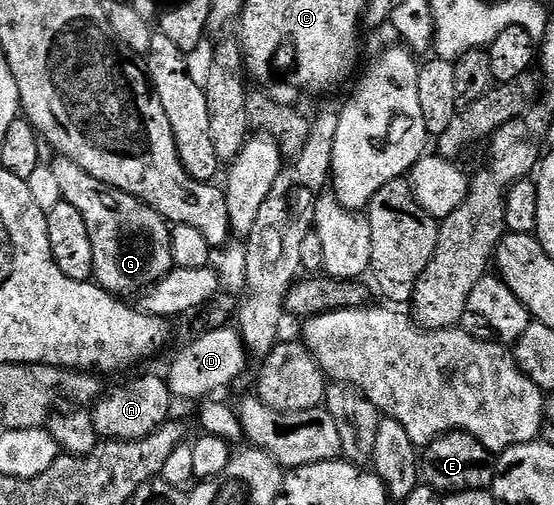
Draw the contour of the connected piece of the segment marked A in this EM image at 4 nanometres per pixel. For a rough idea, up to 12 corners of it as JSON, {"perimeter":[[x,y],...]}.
{"perimeter":[[138,377],[92,406],[107,441],[139,441],[171,420],[163,378]]}

